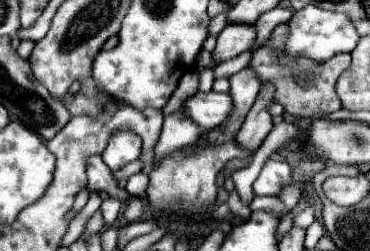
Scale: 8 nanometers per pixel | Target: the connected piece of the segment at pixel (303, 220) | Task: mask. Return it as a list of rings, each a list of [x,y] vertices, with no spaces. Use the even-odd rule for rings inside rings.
[[[308,207],[293,219],[293,226],[308,228],[315,221],[315,210]]]

